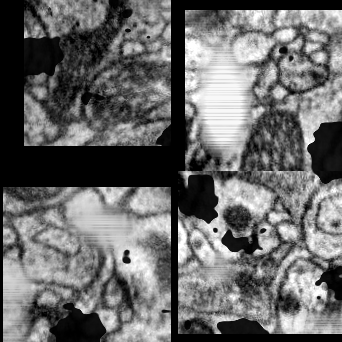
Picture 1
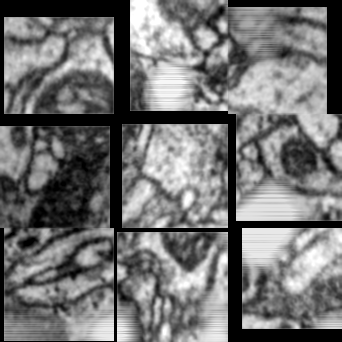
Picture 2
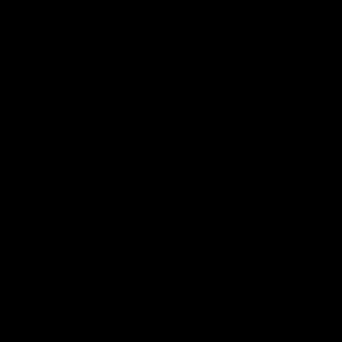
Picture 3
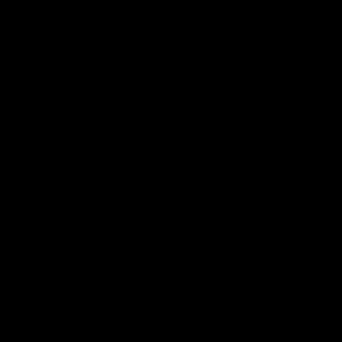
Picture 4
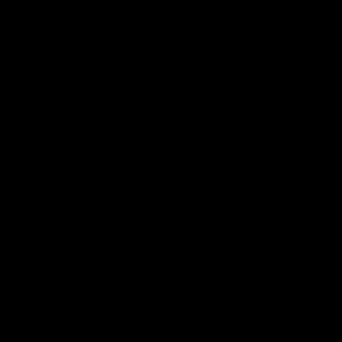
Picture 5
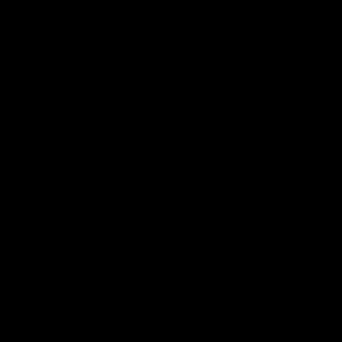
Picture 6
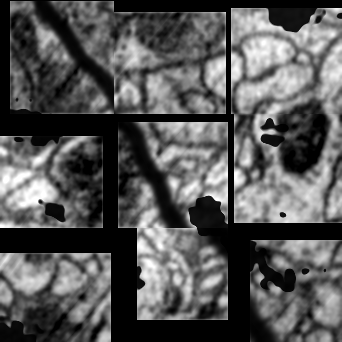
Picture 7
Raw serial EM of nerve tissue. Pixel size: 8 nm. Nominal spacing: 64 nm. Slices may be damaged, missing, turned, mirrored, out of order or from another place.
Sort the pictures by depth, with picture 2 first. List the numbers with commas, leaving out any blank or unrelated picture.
2, 7, 1

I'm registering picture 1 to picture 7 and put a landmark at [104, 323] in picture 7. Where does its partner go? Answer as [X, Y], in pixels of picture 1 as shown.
[293, 278]

